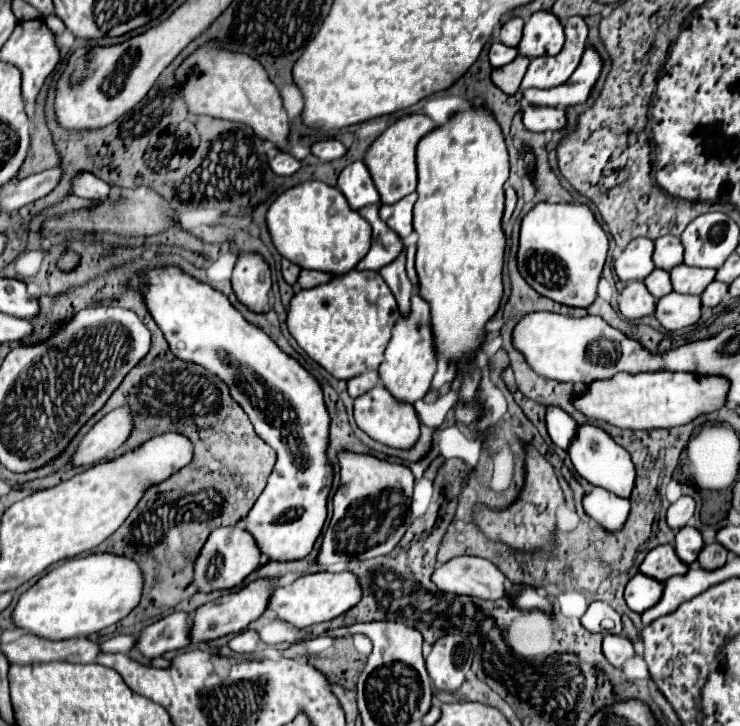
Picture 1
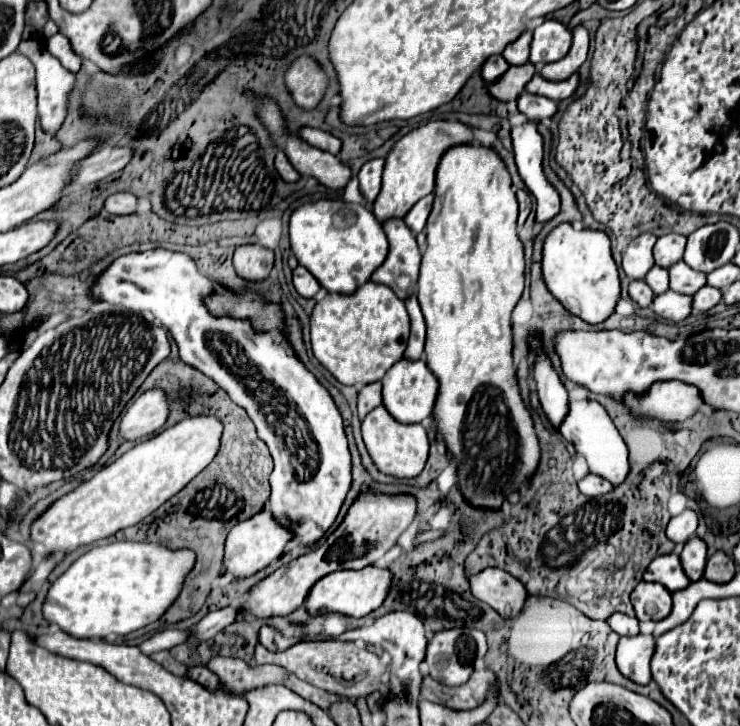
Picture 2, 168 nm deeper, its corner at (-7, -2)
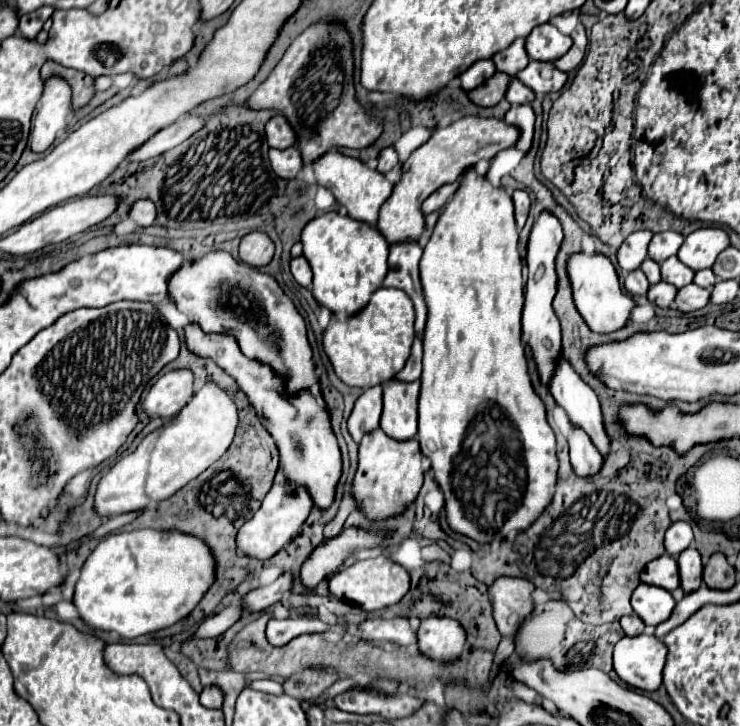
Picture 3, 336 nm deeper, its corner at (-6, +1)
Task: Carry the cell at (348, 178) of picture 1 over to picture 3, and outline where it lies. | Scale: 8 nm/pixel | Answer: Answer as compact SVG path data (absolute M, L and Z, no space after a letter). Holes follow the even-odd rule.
M392 145L380 151L380 155L378 155L378 171L380 171L380 173L386 173L386 171L388 171L390 167L394 167L396 163L398 163L398 155L396 155L396 151L394 151Z

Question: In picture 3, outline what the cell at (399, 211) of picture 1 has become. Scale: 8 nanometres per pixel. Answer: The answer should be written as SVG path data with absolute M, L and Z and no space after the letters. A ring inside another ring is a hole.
M450 183L450 185L442 185L438 191L434 191L434 193L422 203L424 215L428 215L428 213L432 213L432 211L436 211L436 209L440 209L440 207L444 207L446 201L454 195L456 189L458 189L458 183Z

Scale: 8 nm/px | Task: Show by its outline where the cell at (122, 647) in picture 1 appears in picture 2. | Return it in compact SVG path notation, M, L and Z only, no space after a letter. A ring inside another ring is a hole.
M161 630L155 636L151 636L149 640L145 640L143 644L139 644L143 654L153 654L159 650L169 650L177 644L183 644L189 640L189 632L179 632L179 630Z

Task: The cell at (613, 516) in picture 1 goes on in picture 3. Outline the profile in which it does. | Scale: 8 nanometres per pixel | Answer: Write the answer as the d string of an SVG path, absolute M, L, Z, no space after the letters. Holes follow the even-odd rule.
M572 425L570 435L568 435L568 445L570 445L570 461L576 475L580 477L596 475L598 469L602 467L602 455L598 453L590 437Z

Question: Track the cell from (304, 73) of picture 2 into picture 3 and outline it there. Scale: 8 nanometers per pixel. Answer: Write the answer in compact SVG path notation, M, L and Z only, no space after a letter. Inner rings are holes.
M318 19L286 49L268 79L246 99L248 109L270 109L282 113L298 135L304 163L314 163L326 151L348 147L370 147L380 135L384 121L370 115L356 101L354 89L354 45L344 21Z

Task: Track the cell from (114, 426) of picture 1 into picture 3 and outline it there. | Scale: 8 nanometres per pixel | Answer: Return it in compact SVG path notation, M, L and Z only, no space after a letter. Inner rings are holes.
M176 369L176 371L168 371L166 375L162 375L150 389L146 401L144 401L144 409L146 413L152 415L160 415L160 417L174 417L180 413L180 409L184 405L188 405L188 401L194 395L194 373L190 369Z

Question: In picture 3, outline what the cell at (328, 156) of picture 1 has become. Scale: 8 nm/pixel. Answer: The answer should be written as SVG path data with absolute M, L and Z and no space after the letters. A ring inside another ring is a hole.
M276 115L266 123L266 139L268 139L268 145L276 149L286 149L296 145L296 135L290 123L282 115Z

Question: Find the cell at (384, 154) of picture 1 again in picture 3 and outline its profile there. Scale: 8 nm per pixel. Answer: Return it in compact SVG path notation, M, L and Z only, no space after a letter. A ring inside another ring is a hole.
M462 117L450 123L444 129L438 129L422 147L418 147L410 159L404 163L402 181L394 187L390 199L380 209L378 231L390 243L406 243L406 239L420 241L426 231L422 201L434 193L444 183L458 181L470 167L474 167L480 159L492 159L496 153L514 147L520 137L518 127L506 125L500 119L484 119L484 117Z

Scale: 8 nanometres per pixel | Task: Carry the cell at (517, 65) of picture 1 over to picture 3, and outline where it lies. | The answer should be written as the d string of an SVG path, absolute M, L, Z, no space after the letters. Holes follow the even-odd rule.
M494 73L486 83L478 85L468 93L470 101L480 105L480 107L494 107L498 101L504 99L506 87L510 83L510 75L504 73Z

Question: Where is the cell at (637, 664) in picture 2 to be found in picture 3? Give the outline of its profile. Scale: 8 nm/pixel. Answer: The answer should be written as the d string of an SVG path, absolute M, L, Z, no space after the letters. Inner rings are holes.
M654 635L622 637L614 647L614 671L630 687L656 691L662 685L666 645Z

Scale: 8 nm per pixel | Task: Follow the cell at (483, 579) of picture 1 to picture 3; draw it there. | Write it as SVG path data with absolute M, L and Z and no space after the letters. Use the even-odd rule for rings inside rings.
M500 577L490 587L494 595L494 619L502 635L502 641L494 653L494 665L490 675L496 675L500 671L498 665L502 663L502 659L514 655L514 639L518 627L534 611L534 601L532 601L534 589L536 589L534 583L530 583L528 579L514 579L514 577Z

